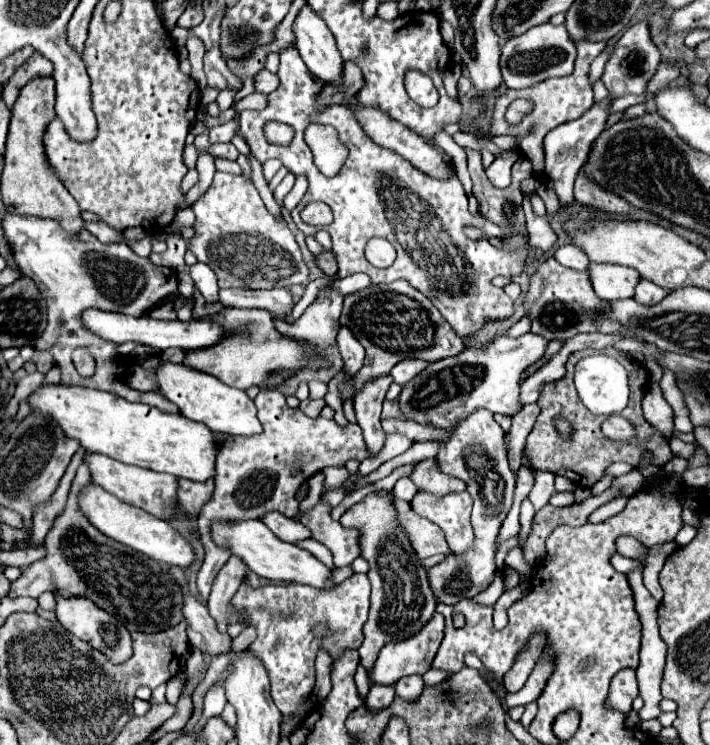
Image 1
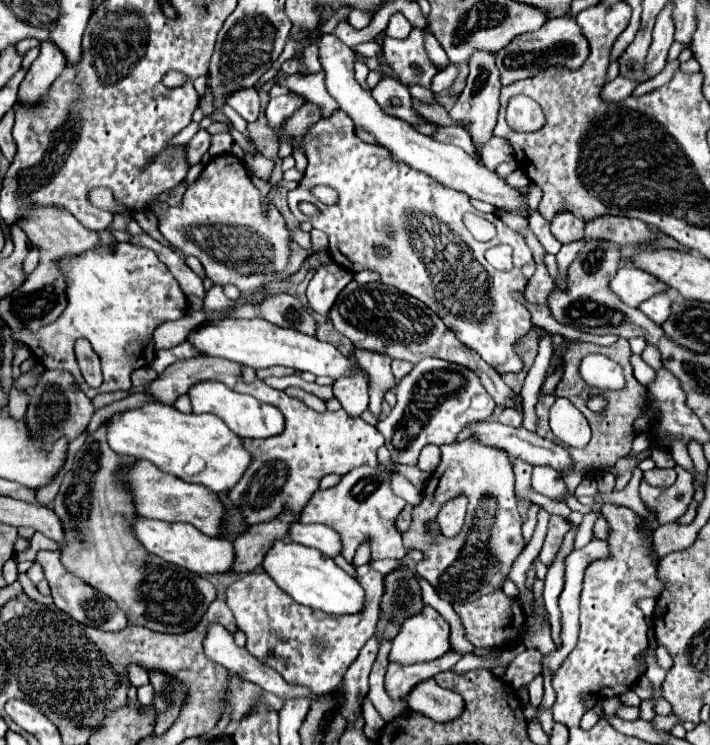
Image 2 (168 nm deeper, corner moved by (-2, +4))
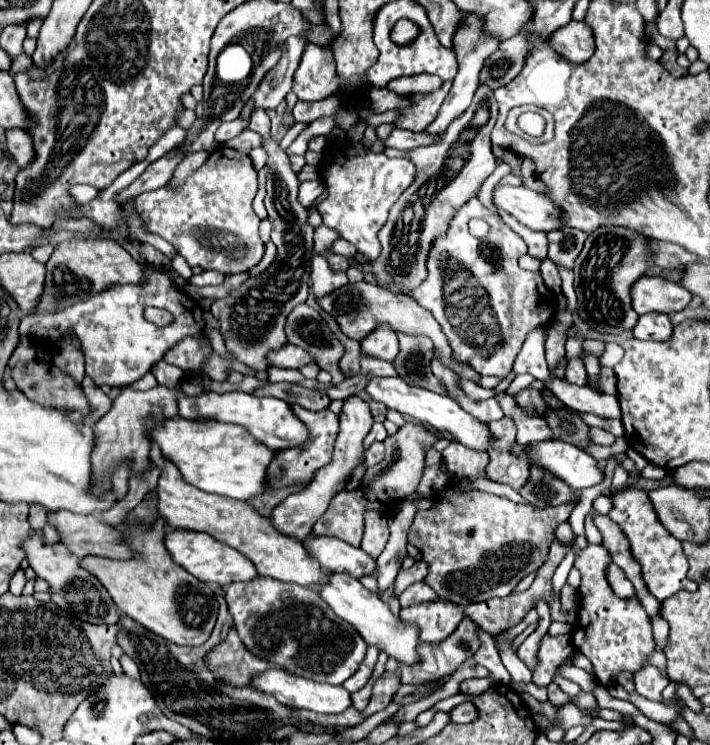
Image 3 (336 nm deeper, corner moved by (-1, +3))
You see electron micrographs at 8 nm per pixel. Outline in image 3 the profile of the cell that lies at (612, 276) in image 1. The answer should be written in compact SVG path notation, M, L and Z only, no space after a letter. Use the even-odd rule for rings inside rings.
M641 277L633 289L633 309L639 315L657 311L657 313L673 313L683 311L693 295L679 283L667 281L663 277Z

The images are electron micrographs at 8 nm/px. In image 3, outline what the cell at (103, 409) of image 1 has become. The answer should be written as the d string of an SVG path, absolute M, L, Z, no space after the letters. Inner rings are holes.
M173 417L173 419L165 419L165 425L155 425L149 433L149 439L159 443L163 455L167 459L171 459L179 471L183 473L183 479L191 485L195 485L201 491L207 493L217 493L217 495L225 495L231 499L239 499L239 501L249 501L255 495L261 495L267 489L267 465L271 463L273 451L267 449L267 445L255 441L255 437L251 437L251 433L247 433L247 429L233 425L233 423L221 423L221 421L189 421L189 419L181 419L181 417Z

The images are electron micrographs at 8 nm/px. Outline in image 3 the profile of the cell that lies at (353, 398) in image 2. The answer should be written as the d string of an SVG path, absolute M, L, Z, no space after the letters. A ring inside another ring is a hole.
M359 397L345 399L345 407L341 411L341 429L339 429L339 435L337 435L337 441L335 441L333 459L323 469L319 469L319 473L315 473L315 479L309 483L309 487L305 487L297 495L287 497L271 513L271 523L279 533L287 533L287 535L297 537L301 541L311 533L315 521L327 511L327 505L331 503L331 497L345 489L347 481L351 479L353 469L359 465L359 461L363 457L363 439L371 431L371 425L373 425L373 417L371 417L369 405L365 401L361 401Z

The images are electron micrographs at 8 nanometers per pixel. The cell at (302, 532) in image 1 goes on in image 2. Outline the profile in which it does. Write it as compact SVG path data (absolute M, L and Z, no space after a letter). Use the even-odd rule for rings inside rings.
M292 522L290 530L288 530L290 538L298 544L304 546L312 546L318 548L322 554L334 558L336 554L340 554L340 538L338 534L324 526L324 524L302 524L302 522Z

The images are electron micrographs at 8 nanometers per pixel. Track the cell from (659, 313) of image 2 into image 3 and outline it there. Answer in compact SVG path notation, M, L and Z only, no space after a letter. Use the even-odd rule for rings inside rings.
M663 313L641 315L633 329L635 339L649 339L649 341L669 341L671 333L673 333L673 325L669 321L669 315Z

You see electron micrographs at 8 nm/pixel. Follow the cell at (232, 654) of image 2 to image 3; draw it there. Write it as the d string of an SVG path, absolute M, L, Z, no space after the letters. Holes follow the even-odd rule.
M269 669L257 677L253 677L251 687L273 695L279 703L293 707L293 709L307 709L307 711L315 711L315 713L343 713L347 707L351 707L351 697L349 691L343 685L327 685L327 683L317 683L305 677L295 677L291 673L285 671L277 671L277 669Z

